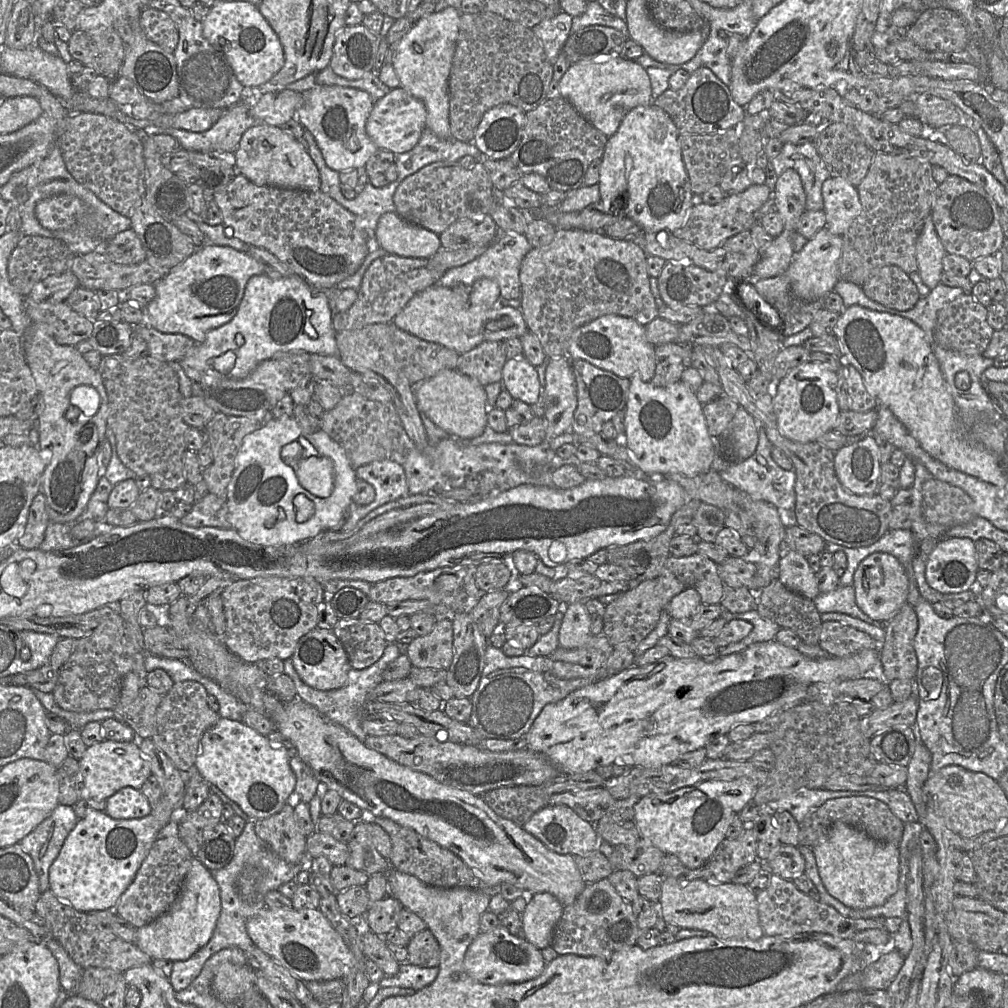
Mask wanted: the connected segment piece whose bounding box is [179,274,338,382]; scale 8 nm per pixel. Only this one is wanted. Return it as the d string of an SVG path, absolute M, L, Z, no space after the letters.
M266 274L252 276L245 288L244 296L233 319L208 332L206 339L197 344L179 362L185 374L193 381L203 378L246 378L265 360L271 360L277 353L303 351L309 354L337 356L335 330L332 327L333 312L325 290L317 290L298 275L273 279Z

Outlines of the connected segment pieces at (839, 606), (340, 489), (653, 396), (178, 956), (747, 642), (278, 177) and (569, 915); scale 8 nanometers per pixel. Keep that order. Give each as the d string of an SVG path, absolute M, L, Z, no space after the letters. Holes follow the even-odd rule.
M839 586L837 589L831 592L820 593L813 600L813 602L820 614L829 612L844 613L852 617L861 619L862 621L869 624L886 624L874 621L858 607L853 586Z
M273 418L263 428L256 430L243 439L241 448L238 452L235 469L228 485L226 496L228 506L228 521L231 527L245 540L263 546L284 546L293 545L308 541L317 537L322 532L332 529L341 520L344 512L349 509L356 492L356 474L345 450L324 431L319 430L313 434L307 434L293 418ZM300 437L308 439L311 445L317 450L319 456L329 458L334 466L334 489L332 494L326 498L320 498L303 488L292 467L285 464L280 454L281 450L296 442ZM297 494L303 494L310 499L315 506L315 512L310 519L303 523L296 521L295 507L293 499Z
M639 377L630 378L625 406L627 449L650 478L671 473L694 477L712 469L715 447L708 433L702 406L696 392L681 380L667 386L655 386Z
M194 857L176 901L164 914L137 928L135 944L152 959L187 960L209 942L220 911L219 886L212 873Z
M756 608L744 613L731 613L723 609L721 617L723 617L726 622L733 619L746 620L753 625L753 629L750 634L741 641L719 649L718 656L720 657L742 652L755 643L772 641L781 629L775 622L761 616Z
M258 123L242 136L236 155L236 170L258 186L317 192L320 173L309 153L281 127Z
M606 878L587 883L576 900L564 906L550 946L559 955L610 958L615 952L636 945L639 934L640 929L631 902L622 898Z

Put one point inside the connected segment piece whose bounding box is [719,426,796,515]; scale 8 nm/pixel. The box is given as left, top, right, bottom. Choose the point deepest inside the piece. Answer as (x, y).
(759, 476)

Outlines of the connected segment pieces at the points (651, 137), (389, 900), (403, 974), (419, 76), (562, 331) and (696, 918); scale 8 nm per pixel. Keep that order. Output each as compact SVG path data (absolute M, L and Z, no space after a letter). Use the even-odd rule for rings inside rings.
M652 98L652 105L637 106L636 108L630 110L623 118L616 133L609 137L602 157L598 185L601 201L603 202L603 204L614 205L615 207L617 207L617 205L621 205L624 217L630 218L638 225L640 225L646 234L656 234L657 232L662 230L673 233L673 231L677 228L681 228L687 220L688 213L690 212L691 207L694 205L692 202L693 193L691 191L688 174L682 159L681 147L678 140L678 136L680 133L669 114L666 113L663 109L653 105L653 100L654 99ZM628 155L630 155L633 160L633 166L629 172L626 171L625 167L625 158Z
M388 895L369 906L364 917L369 928L377 935L385 935L397 928L402 904L396 898Z
M400 963L396 975L385 976L380 982L373 984L380 985L380 987L396 986L418 991L432 984L438 973L438 967L424 968L410 963Z
M447 7L420 18L398 42L393 56L393 68L400 86L420 99L426 107L426 127L438 137L452 138L449 121L448 80L460 25L460 10Z
M557 229L548 245L526 254L520 267L520 310L529 331L539 340L548 358L568 357L569 340L580 327L608 314L630 317L646 326L658 317L647 271L647 254L632 240L615 239L602 231Z
M663 877L660 904L666 923L681 929L706 931L720 940L758 940L765 935L759 920L756 895L747 885L713 883L703 878L681 882L674 877Z

